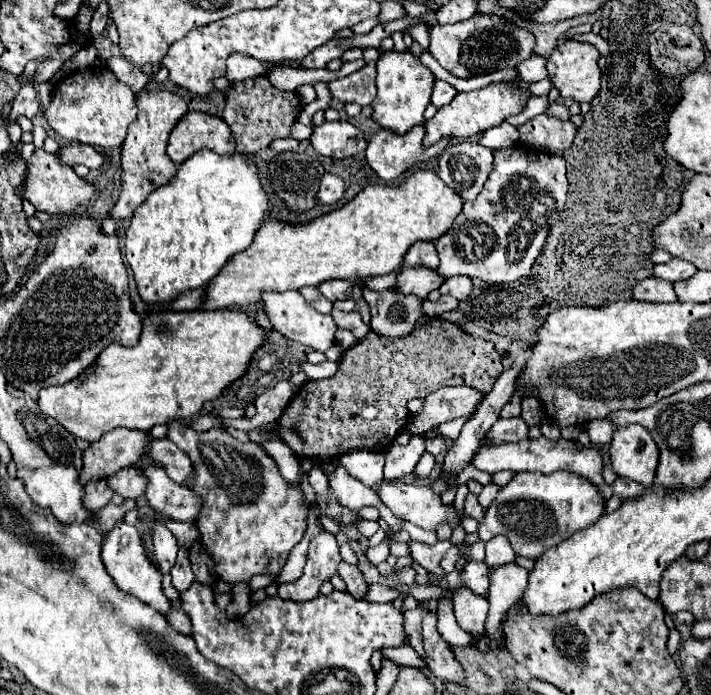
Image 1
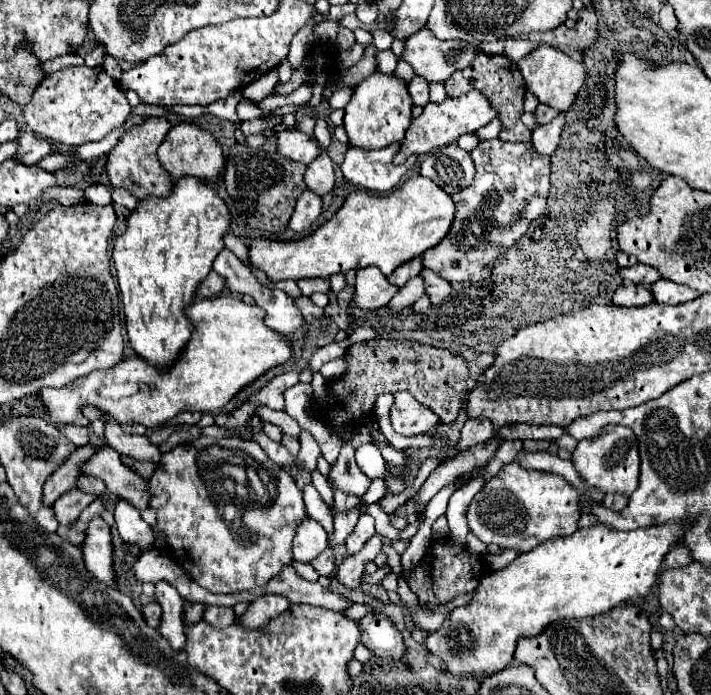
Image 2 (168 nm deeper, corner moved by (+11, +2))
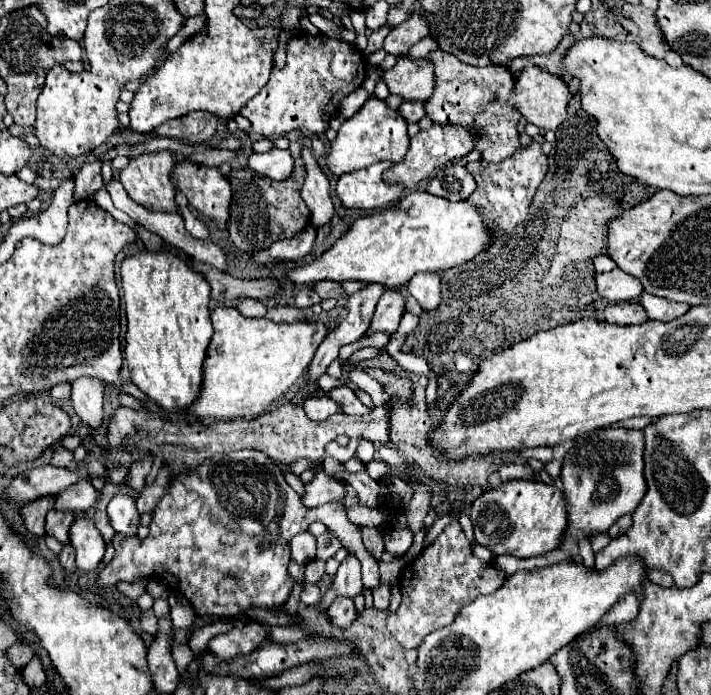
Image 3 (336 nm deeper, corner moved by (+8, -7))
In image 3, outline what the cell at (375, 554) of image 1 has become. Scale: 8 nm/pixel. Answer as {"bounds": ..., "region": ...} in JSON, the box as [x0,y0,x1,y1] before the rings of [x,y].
{"bounds":[327,597,357,627],"region":[[[335,597],[335,601],[327,609],[327,613],[337,627],[349,627],[357,617],[353,597]]]}

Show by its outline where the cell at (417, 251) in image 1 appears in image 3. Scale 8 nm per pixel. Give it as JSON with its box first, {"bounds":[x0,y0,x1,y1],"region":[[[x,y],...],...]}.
{"bounds":[367,287,405,335],"region":[[[397,287],[385,289],[385,293],[381,295],[381,299],[377,303],[371,331],[367,335],[371,335],[373,331],[387,331],[391,335],[399,327],[403,313],[405,313],[405,297],[401,295],[401,291]]]}

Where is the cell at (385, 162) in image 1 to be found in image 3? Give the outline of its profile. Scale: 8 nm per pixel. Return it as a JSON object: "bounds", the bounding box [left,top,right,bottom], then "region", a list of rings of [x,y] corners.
{"bounds":[337,161,405,209],"region":[[[381,161],[365,167],[363,171],[341,175],[337,183],[337,195],[343,205],[353,209],[379,209],[389,203],[397,203],[403,197],[405,187],[399,183],[389,185],[381,177],[391,165],[391,161]]]}

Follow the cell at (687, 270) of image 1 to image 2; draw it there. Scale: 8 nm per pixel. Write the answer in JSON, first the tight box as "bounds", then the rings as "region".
{"bounds":[620,264,660,286],"region":[[[636,264],[636,266],[630,266],[630,268],[620,268],[620,278],[622,278],[624,282],[650,286],[652,282],[656,282],[656,280],[660,278],[660,274],[658,274],[658,270],[654,270],[652,266]]]}

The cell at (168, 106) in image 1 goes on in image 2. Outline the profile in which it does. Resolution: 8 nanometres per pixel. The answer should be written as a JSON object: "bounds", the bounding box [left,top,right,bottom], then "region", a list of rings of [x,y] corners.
{"bounds":[106,116,174,200],"region":[[[150,116],[142,126],[128,130],[120,138],[120,142],[114,146],[114,150],[108,154],[106,174],[110,178],[110,184],[114,188],[132,190],[132,194],[140,200],[144,200],[148,196],[168,196],[174,188],[174,180],[160,166],[158,156],[156,156],[156,150],[164,142],[168,130],[170,130],[170,124],[164,118],[156,118],[156,116]]]}

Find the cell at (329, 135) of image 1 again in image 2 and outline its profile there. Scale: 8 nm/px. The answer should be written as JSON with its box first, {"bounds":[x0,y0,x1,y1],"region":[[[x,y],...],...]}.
{"bounds":[276,130,320,164],"region":[[[300,130],[280,132],[276,136],[276,150],[280,156],[294,162],[304,162],[304,164],[310,164],[320,154],[320,146],[316,138],[310,138]]]}

